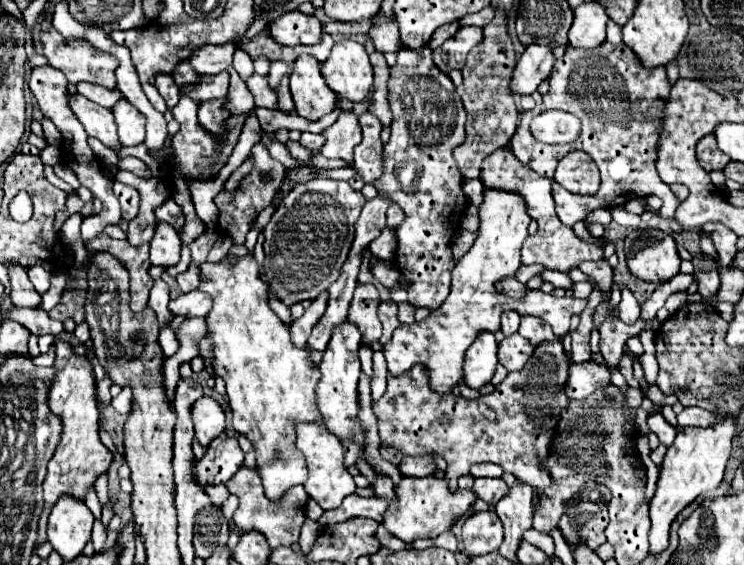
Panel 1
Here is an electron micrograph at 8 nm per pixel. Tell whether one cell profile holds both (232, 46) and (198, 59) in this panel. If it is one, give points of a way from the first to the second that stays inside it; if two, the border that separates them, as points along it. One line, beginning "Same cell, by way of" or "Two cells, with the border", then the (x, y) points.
Same cell, by way of (215, 59)

